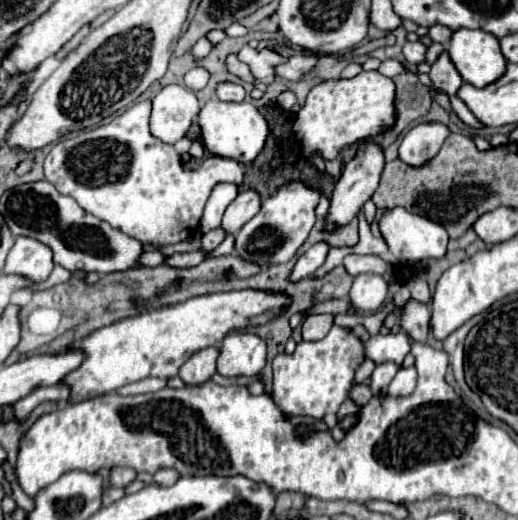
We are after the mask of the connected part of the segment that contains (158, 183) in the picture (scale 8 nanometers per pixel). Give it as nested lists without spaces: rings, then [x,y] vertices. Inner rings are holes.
[[[149,100],[137,102],[135,106],[113,118],[109,124],[93,130],[83,130],[75,138],[55,144],[45,158],[45,178],[61,194],[73,196],[83,210],[109,222],[113,228],[125,232],[127,236],[153,246],[175,244],[183,242],[197,230],[197,222],[201,220],[211,190],[221,182],[241,184],[243,170],[239,162],[221,156],[209,156],[197,170],[185,170],[179,162],[179,154],[175,152],[175,148],[151,136],[149,112],[151,112]]]

